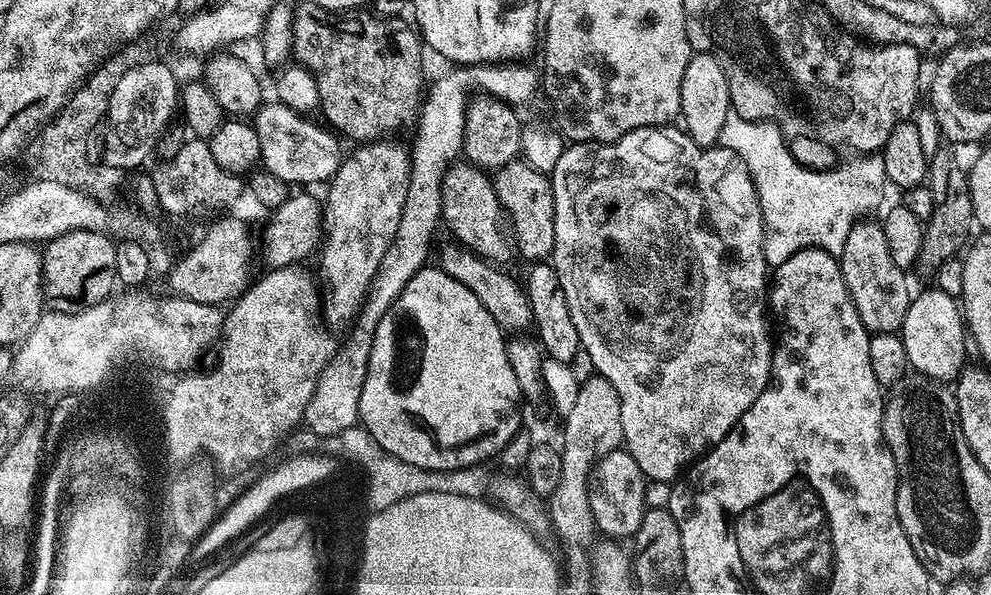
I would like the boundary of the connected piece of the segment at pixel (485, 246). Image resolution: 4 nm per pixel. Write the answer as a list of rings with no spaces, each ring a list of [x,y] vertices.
[[[457,162],[449,168],[444,190],[444,212],[449,230],[456,235],[453,237],[483,260],[497,266],[508,266],[504,264],[510,263],[514,258],[517,259],[518,253],[502,219],[495,183],[483,168],[478,168],[469,162]]]

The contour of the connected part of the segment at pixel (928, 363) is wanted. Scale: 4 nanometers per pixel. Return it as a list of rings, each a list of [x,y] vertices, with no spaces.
[[[929,286],[925,292],[917,291],[913,295],[912,305],[906,310],[906,318],[898,335],[906,346],[909,365],[921,376],[928,376],[931,380],[952,382],[966,367],[964,360],[966,325],[962,308],[957,297],[946,294],[940,288]]]

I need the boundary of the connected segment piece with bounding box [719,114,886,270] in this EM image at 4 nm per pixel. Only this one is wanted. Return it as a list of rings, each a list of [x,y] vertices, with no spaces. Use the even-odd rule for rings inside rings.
[[[735,114],[726,118],[719,142],[719,147],[734,150],[750,170],[764,219],[764,253],[772,270],[803,248],[821,248],[839,258],[842,246],[846,246],[846,234],[861,216],[879,206],[886,187],[880,154],[864,154],[841,168],[815,172],[803,168],[792,157],[787,143],[784,133],[772,121],[747,120]]]

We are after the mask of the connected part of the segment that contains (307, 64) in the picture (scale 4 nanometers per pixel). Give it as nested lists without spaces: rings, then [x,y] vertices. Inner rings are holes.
[[[314,2],[301,3],[293,22],[292,52],[316,80],[320,99],[318,108],[324,111],[323,119],[349,141],[353,136],[359,136],[362,142],[380,142],[391,137],[388,136],[391,132],[411,129],[418,119],[422,97],[426,92],[426,72],[419,69],[426,60],[426,48],[419,31],[409,21],[408,25],[407,19],[360,15],[364,14],[328,12]]]

